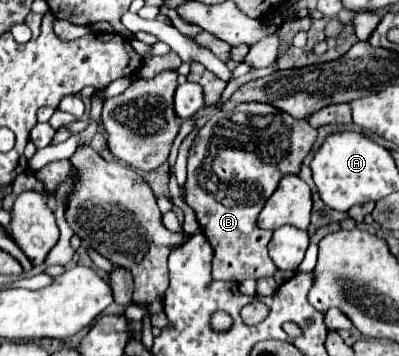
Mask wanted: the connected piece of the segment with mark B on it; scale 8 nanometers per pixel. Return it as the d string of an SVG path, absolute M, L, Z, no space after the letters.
M262 102L220 108L198 130L188 152L184 200L194 210L204 236L214 248L212 278L242 282L246 278L274 276L276 266L266 250L272 232L260 230L256 218L266 198L278 188L280 178L300 172L300 164L314 146L316 136L318 132L306 120L292 118Z

